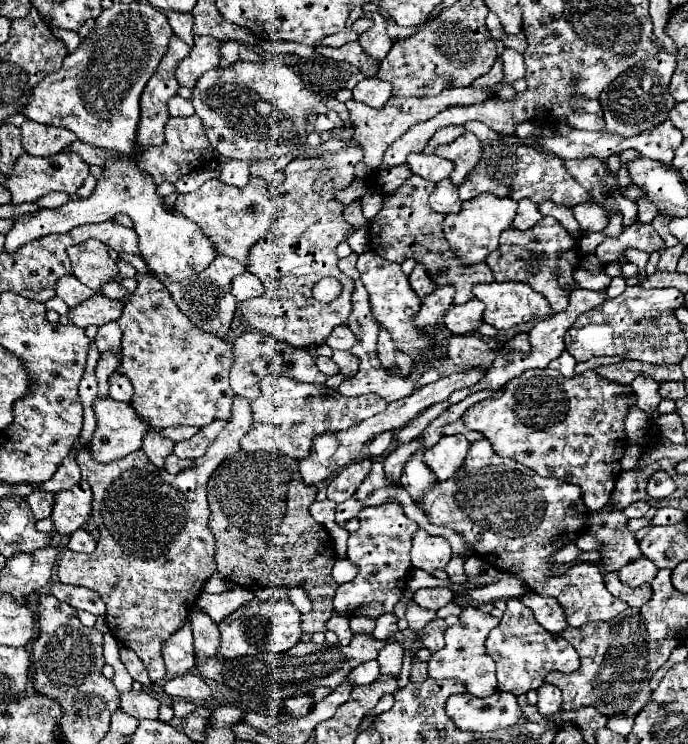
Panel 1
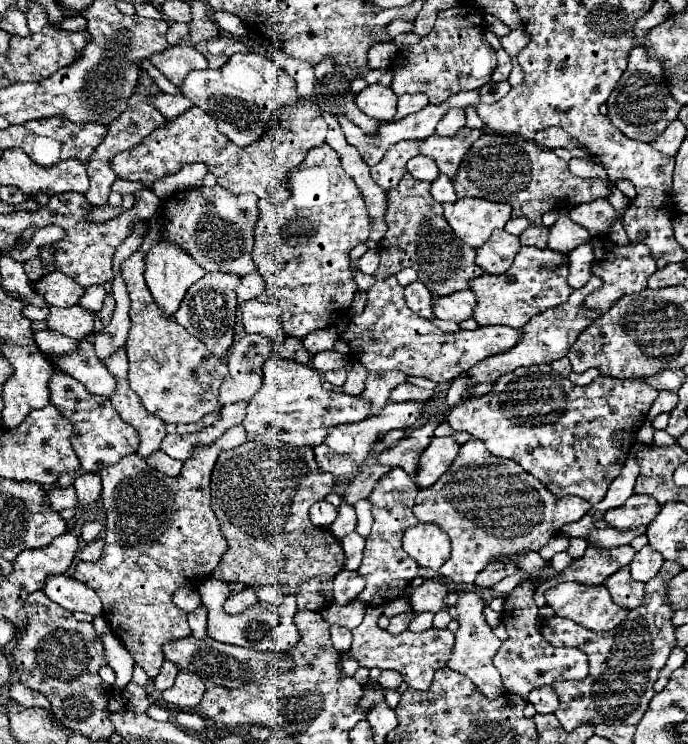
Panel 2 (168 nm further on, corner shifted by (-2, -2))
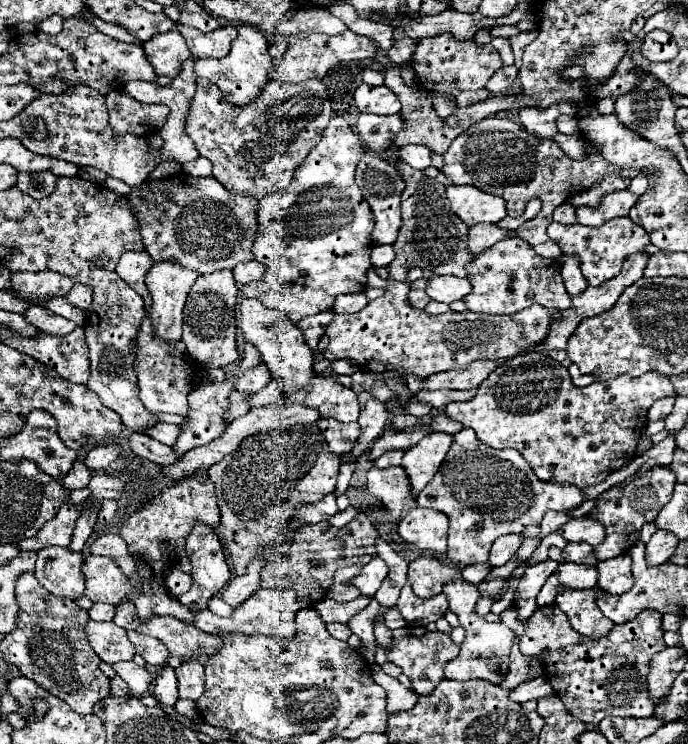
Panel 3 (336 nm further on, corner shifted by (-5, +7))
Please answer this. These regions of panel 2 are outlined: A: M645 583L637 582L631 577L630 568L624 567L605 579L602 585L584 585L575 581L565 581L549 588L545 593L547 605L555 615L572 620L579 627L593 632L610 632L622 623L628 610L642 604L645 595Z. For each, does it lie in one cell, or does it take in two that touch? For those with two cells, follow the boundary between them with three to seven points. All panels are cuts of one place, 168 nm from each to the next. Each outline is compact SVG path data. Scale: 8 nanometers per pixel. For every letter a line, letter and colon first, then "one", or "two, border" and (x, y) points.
A: two, border (601, 585), (617, 605), (627, 610)

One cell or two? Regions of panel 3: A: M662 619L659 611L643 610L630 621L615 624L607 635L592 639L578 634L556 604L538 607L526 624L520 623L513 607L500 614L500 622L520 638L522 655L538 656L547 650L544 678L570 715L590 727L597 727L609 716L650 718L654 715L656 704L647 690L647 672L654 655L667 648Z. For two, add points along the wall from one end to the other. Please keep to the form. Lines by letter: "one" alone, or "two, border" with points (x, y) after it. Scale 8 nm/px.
A: one

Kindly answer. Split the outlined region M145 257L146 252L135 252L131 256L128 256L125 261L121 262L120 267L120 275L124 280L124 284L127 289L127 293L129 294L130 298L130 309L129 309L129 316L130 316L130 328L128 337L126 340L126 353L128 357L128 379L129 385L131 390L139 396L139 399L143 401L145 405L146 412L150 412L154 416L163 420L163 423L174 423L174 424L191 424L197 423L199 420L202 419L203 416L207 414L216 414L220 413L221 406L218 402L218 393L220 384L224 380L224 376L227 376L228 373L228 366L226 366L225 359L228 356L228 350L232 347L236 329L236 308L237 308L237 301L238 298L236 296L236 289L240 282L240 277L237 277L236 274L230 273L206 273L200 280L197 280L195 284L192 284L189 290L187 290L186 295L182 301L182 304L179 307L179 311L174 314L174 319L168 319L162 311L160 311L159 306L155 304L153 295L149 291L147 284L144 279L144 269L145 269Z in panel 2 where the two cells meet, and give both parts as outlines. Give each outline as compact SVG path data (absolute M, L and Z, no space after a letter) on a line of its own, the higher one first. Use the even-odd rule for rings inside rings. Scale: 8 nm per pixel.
M135 252L121 262L120 275L124 280L130 298L130 328L126 340L128 357L128 379L131 390L143 401L146 412L163 420L163 423L191 424L197 423L207 414L220 413L218 402L220 384L227 376L228 366L225 361L218 360L208 352L208 348L195 336L189 334L175 319L168 319L159 306L155 304L144 279L146 252Z
M206 273L187 290L179 311L174 314L175 322L195 336L195 339L201 340L208 348L208 352L221 361L225 361L228 350L235 343L233 336L236 329L235 313L238 305L236 289L239 282L240 277L236 274Z

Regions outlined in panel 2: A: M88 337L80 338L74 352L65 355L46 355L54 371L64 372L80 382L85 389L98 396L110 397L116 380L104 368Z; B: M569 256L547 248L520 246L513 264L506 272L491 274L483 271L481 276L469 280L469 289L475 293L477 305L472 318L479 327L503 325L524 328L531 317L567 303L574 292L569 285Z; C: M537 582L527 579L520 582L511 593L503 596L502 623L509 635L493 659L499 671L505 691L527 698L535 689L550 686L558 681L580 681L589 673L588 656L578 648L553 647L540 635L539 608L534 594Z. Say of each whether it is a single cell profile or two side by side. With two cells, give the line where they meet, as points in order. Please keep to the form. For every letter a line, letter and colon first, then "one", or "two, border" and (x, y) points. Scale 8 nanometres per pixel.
A: one
B: one
C: one

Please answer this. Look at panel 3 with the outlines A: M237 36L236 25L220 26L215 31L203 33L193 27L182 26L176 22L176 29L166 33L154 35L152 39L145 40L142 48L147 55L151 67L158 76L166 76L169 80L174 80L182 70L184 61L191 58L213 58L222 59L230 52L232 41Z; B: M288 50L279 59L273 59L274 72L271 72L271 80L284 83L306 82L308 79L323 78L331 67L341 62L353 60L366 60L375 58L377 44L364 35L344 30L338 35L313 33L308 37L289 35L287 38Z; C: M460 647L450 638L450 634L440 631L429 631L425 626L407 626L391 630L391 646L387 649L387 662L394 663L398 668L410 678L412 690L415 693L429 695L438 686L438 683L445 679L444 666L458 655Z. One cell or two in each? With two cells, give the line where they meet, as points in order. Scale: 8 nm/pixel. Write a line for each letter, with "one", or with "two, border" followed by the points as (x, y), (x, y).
A: two, border (175, 29), (182, 36), (194, 57)
B: one
C: one

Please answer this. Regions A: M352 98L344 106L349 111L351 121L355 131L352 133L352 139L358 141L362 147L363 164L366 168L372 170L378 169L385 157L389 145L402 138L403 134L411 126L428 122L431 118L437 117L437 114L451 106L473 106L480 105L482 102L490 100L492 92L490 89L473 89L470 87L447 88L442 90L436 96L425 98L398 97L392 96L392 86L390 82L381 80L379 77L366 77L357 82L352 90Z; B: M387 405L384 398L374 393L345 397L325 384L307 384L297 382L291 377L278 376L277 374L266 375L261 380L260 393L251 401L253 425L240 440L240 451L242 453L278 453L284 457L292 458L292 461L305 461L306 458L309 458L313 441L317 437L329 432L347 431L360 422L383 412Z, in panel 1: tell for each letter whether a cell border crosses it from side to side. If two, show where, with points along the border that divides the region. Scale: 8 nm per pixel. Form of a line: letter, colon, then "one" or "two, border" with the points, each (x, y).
A: two, border (391, 94), (380, 107), (372, 107), (352, 98)
B: one

